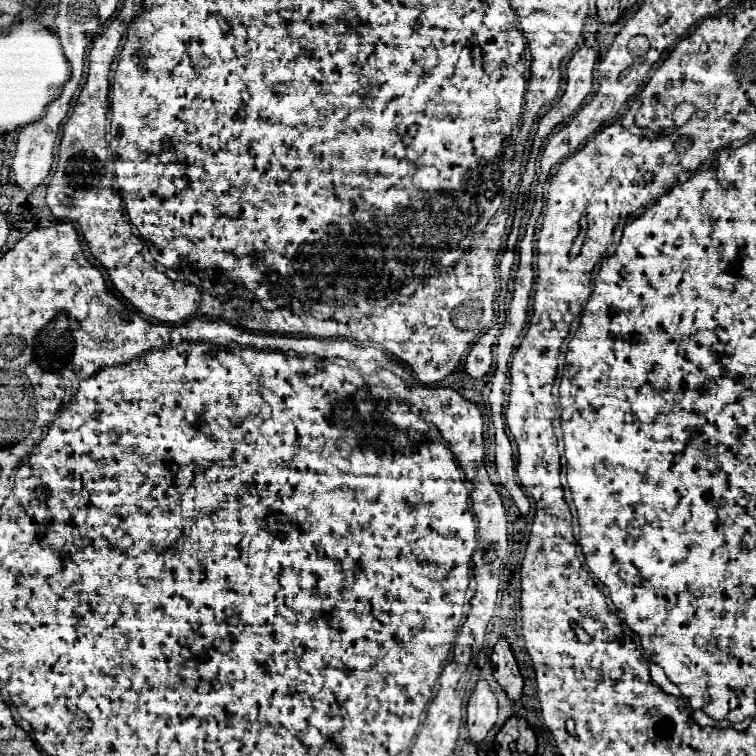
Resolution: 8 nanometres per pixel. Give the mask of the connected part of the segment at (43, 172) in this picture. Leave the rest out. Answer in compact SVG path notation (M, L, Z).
M54 102L54 104L50 104L48 114L42 120L28 124L26 128L20 130L16 152L14 152L14 162L12 162L12 172L14 172L16 186L20 186L22 190L32 192L50 174L50 168L54 162L54 140L56 140L60 122L64 120L64 116L68 112L68 106L70 106L70 102Z

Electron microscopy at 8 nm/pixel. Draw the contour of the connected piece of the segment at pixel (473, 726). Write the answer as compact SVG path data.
M478 680L466 710L468 710L468 718L466 718L468 740L474 744L482 744L490 728L496 724L496 712L498 712L496 696L486 680Z

